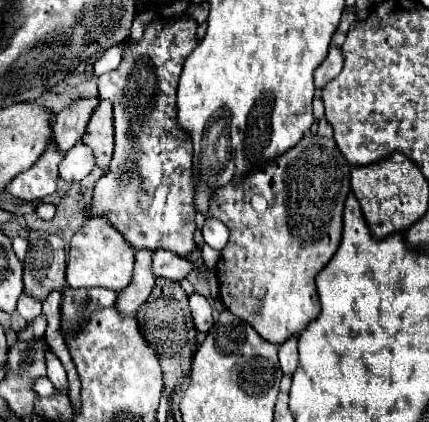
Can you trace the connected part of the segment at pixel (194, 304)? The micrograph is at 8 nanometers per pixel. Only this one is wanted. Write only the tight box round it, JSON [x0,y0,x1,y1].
[190,293,212,333]

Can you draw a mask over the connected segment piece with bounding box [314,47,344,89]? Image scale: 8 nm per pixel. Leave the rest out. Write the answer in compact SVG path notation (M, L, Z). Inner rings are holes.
M330 47L328 57L326 57L324 63L320 63L320 67L314 71L316 89L322 89L328 81L332 81L334 77L338 77L340 71L342 71L342 67L344 67L342 49L340 49L340 47Z

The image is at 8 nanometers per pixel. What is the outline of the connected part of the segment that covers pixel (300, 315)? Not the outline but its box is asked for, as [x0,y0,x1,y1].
[210,133,350,345]

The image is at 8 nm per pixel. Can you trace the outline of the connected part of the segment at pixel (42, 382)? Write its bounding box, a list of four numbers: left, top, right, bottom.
[32,377,56,397]

